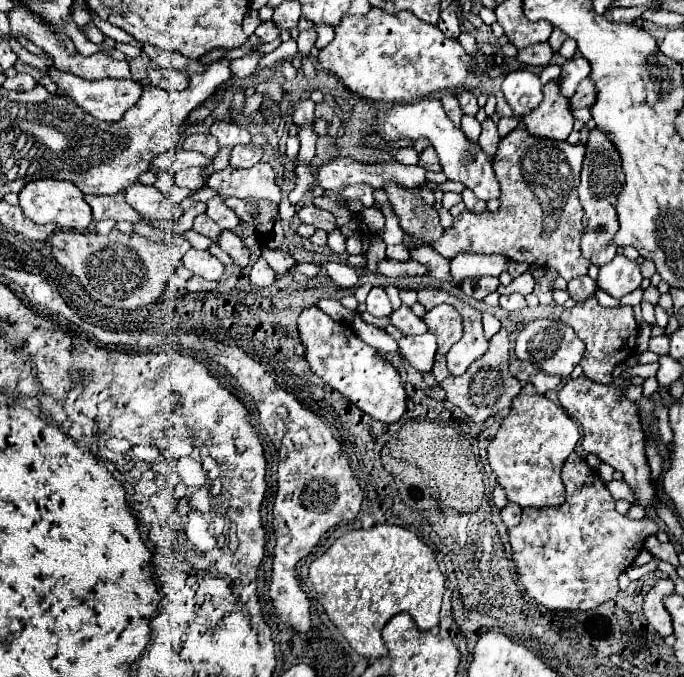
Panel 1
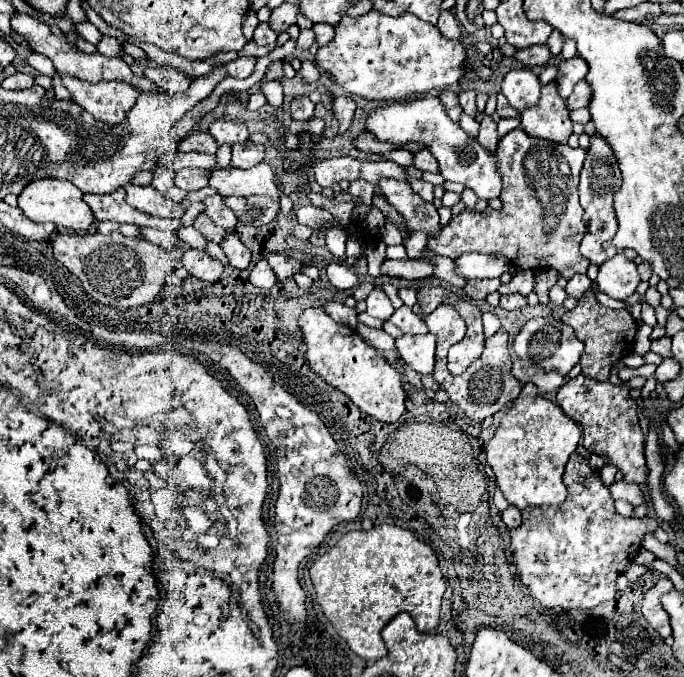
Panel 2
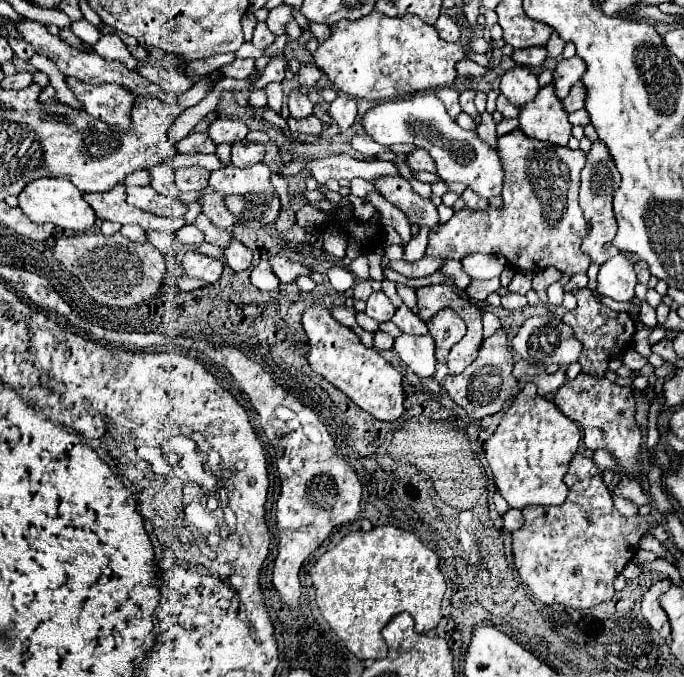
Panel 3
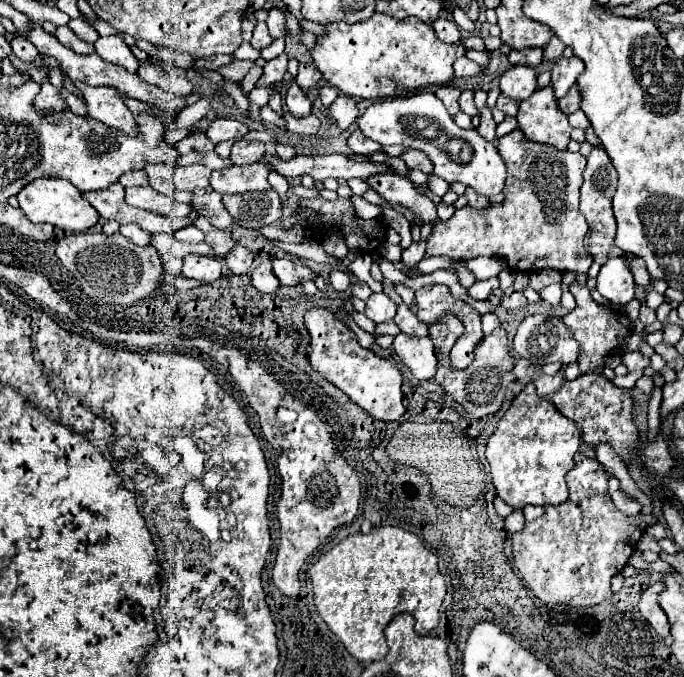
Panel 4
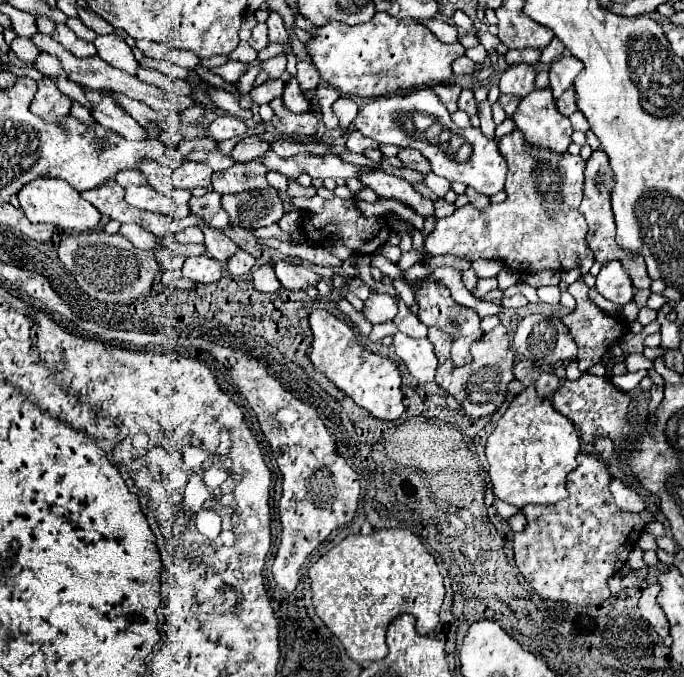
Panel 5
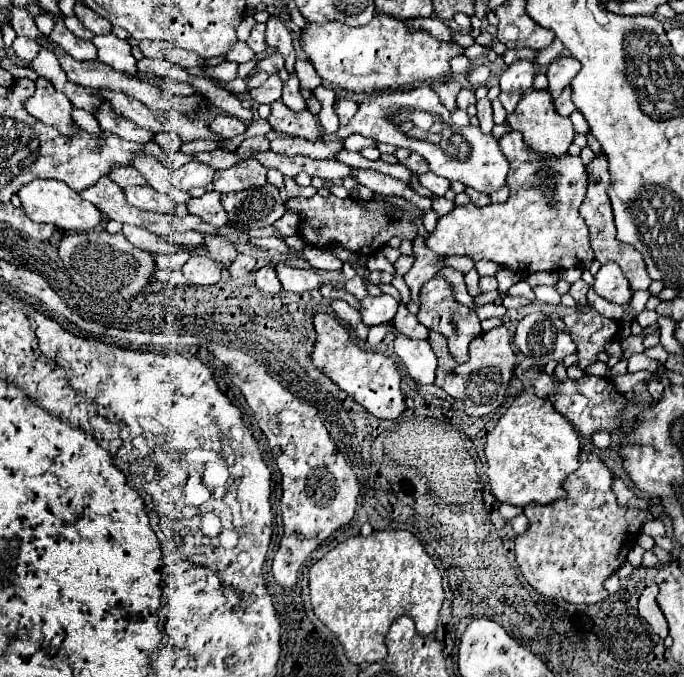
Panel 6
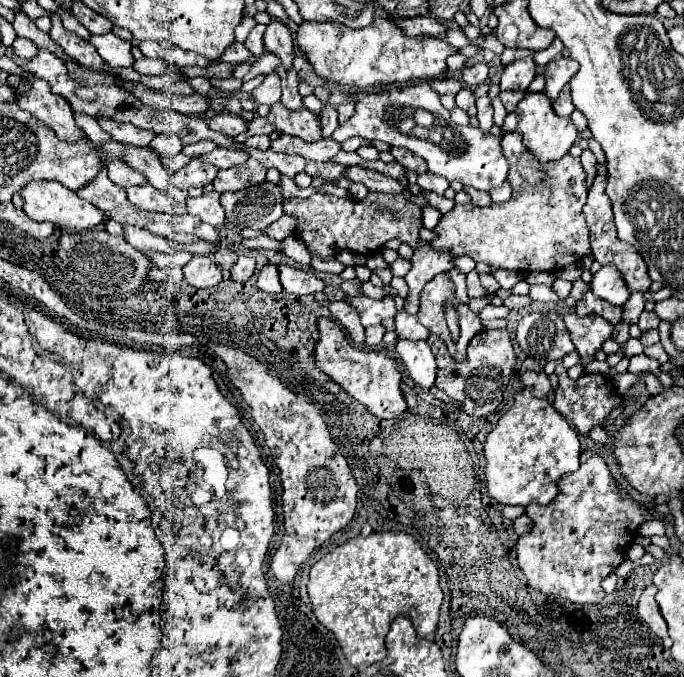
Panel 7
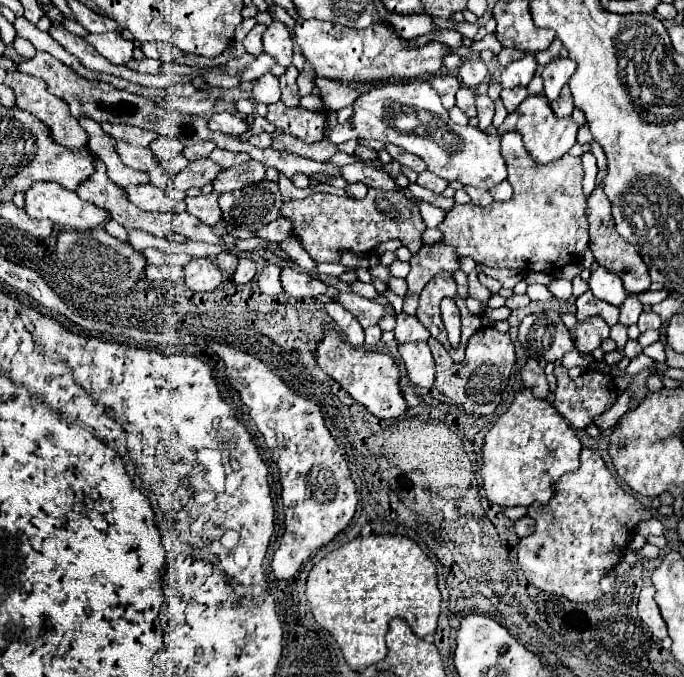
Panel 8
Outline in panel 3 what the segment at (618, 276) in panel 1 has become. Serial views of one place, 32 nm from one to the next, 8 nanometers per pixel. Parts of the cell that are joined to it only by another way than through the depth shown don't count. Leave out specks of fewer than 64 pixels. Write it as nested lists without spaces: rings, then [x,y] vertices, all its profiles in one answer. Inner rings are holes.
[[[624,252],[616,254],[612,260],[604,262],[598,272],[598,294],[610,296],[612,300],[628,302],[634,296],[634,286],[638,284],[634,264]]]

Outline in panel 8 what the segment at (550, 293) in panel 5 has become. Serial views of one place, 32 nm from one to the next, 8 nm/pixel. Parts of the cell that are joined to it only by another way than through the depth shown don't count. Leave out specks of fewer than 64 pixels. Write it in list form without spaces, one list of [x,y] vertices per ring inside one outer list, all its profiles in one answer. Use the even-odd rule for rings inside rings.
[[[530,284],[526,294],[530,296],[530,300],[554,300],[554,294],[542,284]]]

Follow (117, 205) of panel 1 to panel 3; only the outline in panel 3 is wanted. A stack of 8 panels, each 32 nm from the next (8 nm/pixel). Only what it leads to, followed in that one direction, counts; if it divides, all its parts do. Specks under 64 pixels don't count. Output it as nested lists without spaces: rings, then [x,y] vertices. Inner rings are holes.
[[[116,186],[112,192],[104,194],[84,194],[84,200],[92,206],[96,218],[100,220],[112,220],[118,224],[138,224],[144,230],[162,230],[170,234],[178,232],[184,226],[182,218],[160,218],[128,206],[124,186]]]

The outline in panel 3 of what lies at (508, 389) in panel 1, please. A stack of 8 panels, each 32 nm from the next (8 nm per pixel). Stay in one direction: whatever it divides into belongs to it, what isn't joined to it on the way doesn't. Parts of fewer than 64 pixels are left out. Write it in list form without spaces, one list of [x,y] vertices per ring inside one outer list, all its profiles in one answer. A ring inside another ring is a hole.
[[[504,328],[496,330],[490,338],[484,340],[482,348],[480,348],[480,356],[458,376],[448,374],[442,382],[444,390],[448,392],[448,396],[466,410],[466,414],[474,420],[482,420],[484,416],[492,416],[496,414],[496,410],[500,412],[504,402],[510,398],[516,398],[518,390],[518,380],[512,376],[512,352],[508,348],[508,336],[504,332]]]

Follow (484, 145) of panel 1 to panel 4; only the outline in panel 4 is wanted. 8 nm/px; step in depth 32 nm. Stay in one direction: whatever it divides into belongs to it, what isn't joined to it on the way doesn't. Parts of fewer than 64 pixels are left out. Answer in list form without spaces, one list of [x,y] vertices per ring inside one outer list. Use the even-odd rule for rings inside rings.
[[[484,108],[482,112],[480,112],[480,126],[478,126],[478,132],[480,132],[480,136],[482,138],[486,138],[488,142],[492,142],[492,144],[496,144],[496,122],[492,120],[492,112],[488,110],[488,108]]]

